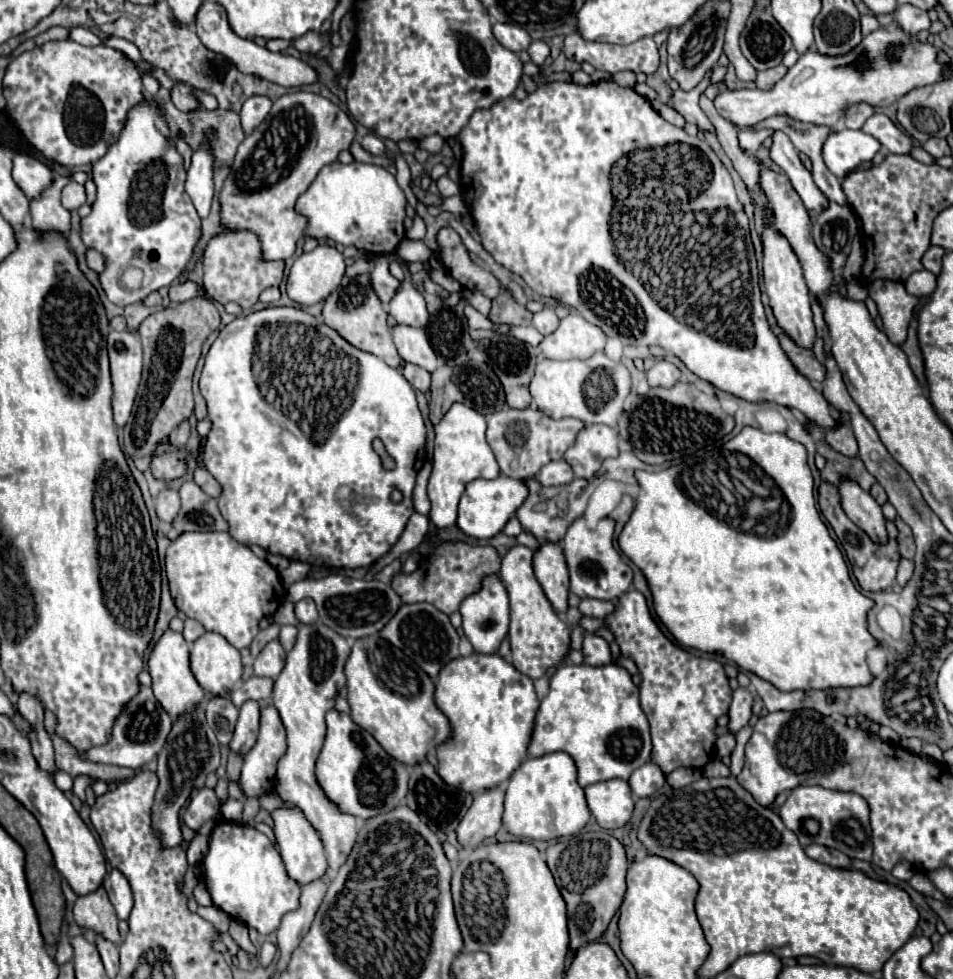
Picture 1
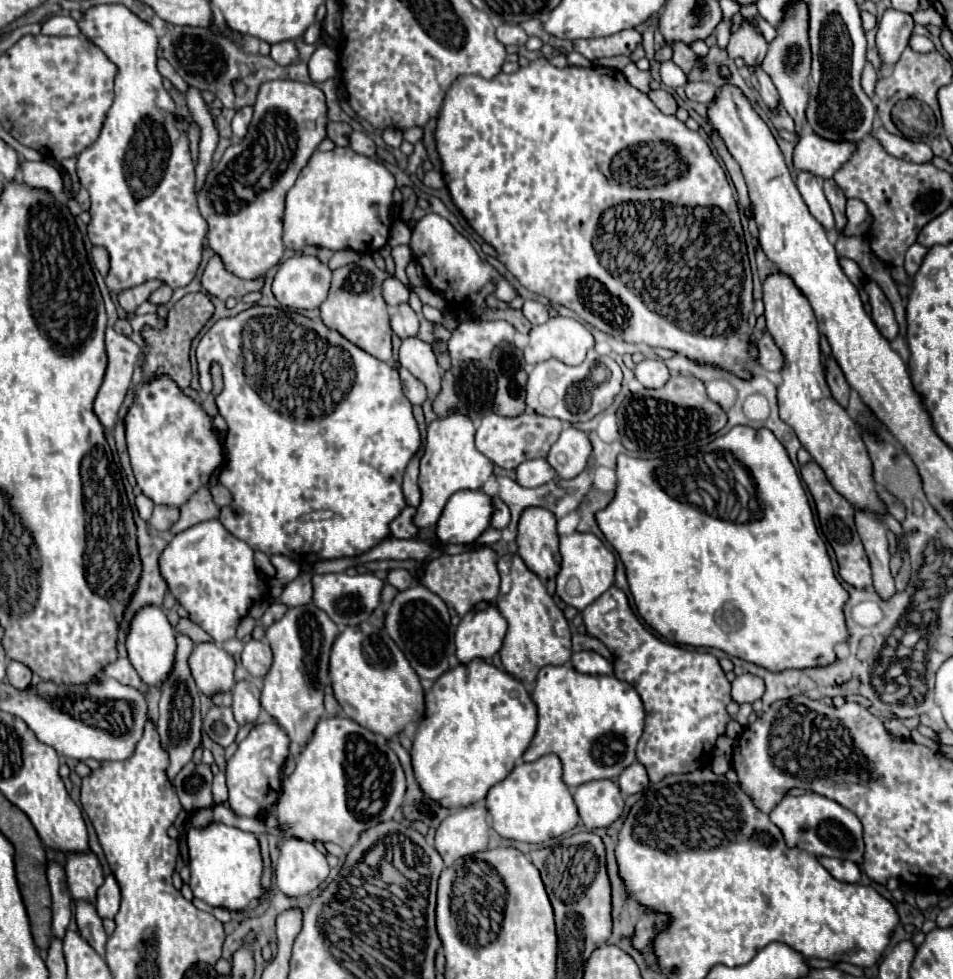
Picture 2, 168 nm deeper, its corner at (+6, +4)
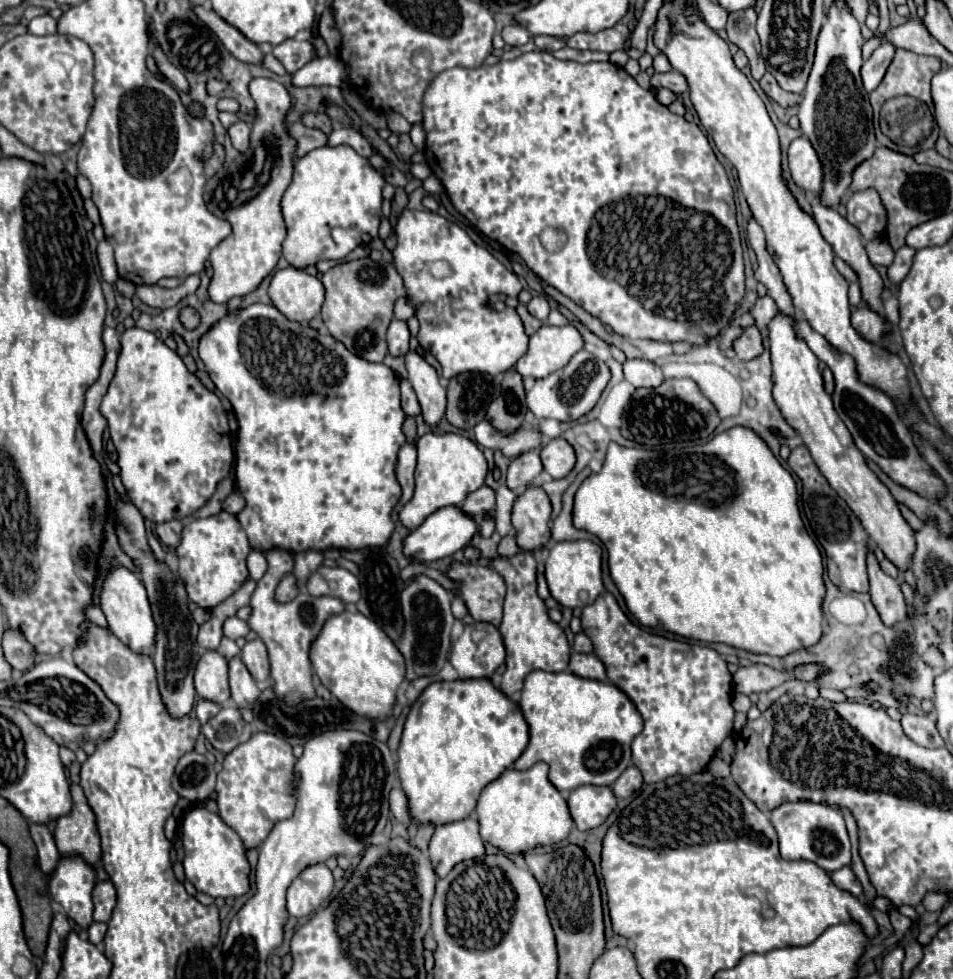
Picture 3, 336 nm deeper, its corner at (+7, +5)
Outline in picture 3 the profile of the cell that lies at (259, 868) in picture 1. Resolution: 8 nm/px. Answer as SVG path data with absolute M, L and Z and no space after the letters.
M203 806L193 808L183 820L183 850L185 876L199 892L205 892L213 898L235 898L251 890L251 864L247 860L243 840L221 820L219 814L207 812Z

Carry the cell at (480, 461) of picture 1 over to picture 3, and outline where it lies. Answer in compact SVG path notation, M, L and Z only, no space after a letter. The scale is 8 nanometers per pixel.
M427 432L417 440L417 470L415 470L415 494L399 512L399 520L409 530L415 530L435 510L455 504L461 506L465 498L485 484L489 466L479 446L463 434Z

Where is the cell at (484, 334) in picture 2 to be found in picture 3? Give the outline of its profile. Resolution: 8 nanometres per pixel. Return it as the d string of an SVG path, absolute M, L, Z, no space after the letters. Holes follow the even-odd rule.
M403 210L397 226L397 248L393 250L395 256L395 268L405 280L405 288L409 294L409 300L413 300L413 306L417 308L419 318L419 344L429 350L441 364L443 378L453 378L457 372L487 372L487 374L499 374L509 370L525 352L527 352L527 334L523 330L523 324L519 316L501 316L501 312L493 312L489 308L489 296L491 294L507 294L517 296L523 286L519 278L509 272L499 260L495 260L485 248L477 246L465 230L461 230L457 224L445 220L443 216L429 212L429 210ZM433 262L447 262L451 266L451 274L445 278L435 278L429 272L429 264Z

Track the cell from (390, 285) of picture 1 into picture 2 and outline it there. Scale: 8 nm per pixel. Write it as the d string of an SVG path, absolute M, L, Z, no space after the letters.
M394 277L386 279L386 283L384 283L384 301L386 301L388 305L408 303L408 297L410 297L410 293L408 293L408 289L404 287L402 281L398 281L398 279L394 279Z

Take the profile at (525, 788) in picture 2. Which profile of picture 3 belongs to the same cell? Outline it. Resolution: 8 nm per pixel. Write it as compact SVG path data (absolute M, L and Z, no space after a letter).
M535 764L529 770L505 770L497 780L485 786L477 802L477 818L481 824L481 838L505 854L527 852L535 846L561 842L573 828L567 800L549 780L549 766Z

